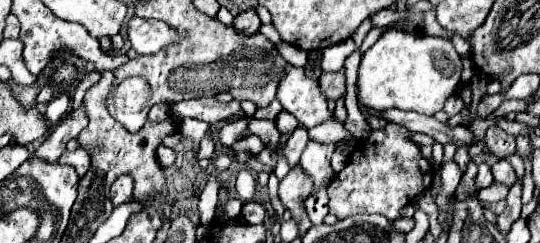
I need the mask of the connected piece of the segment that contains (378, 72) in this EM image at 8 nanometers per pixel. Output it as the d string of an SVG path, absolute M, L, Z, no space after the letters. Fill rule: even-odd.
M387 30L361 58L359 66L359 100L373 108L397 108L405 112L419 112L433 116L443 110L443 104L461 86L463 62L453 48L451 38L417 36L405 30Z

